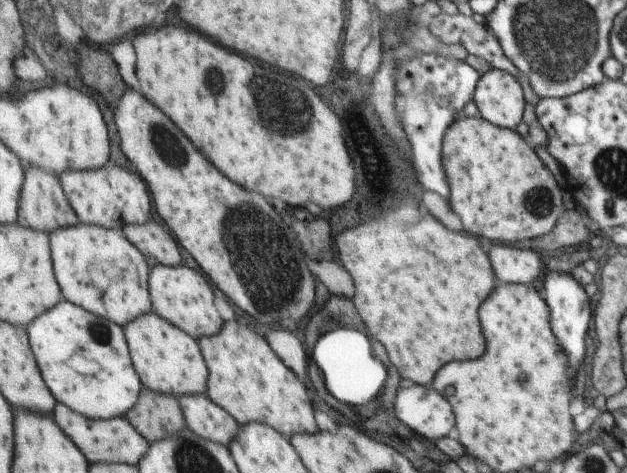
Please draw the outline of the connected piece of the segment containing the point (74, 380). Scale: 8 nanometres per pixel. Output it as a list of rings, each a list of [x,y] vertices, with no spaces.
[[[62,299],[27,327],[43,380],[58,403],[91,420],[111,420],[133,411],[144,391],[122,327]]]

